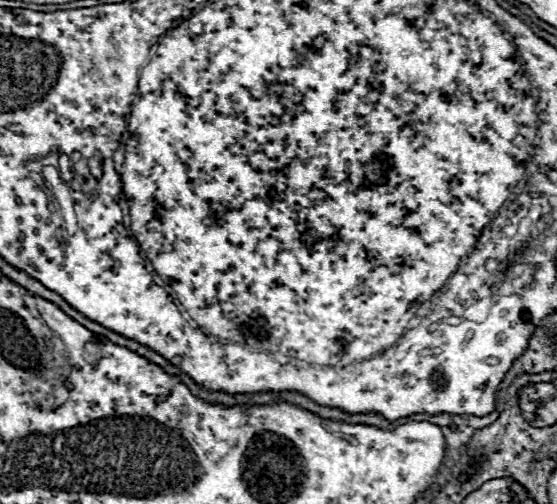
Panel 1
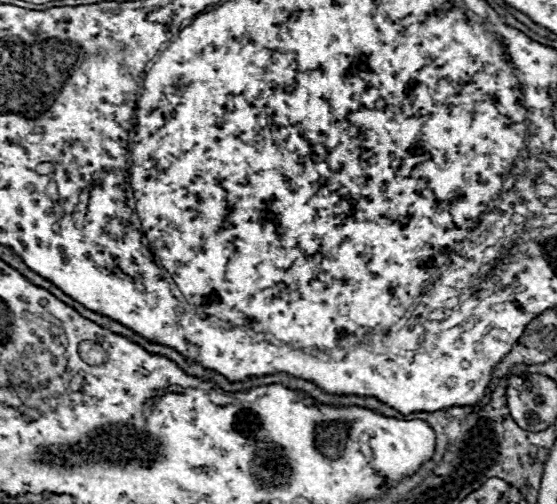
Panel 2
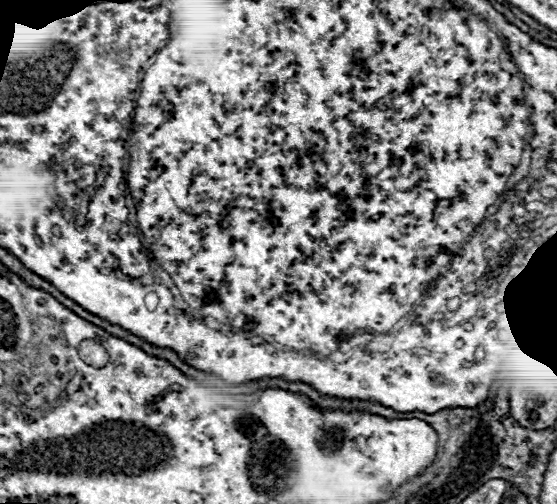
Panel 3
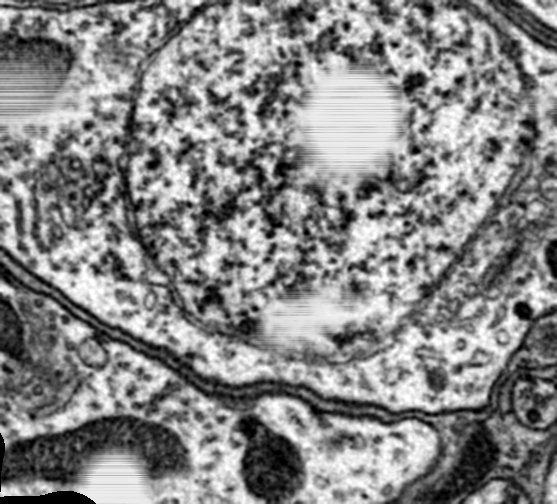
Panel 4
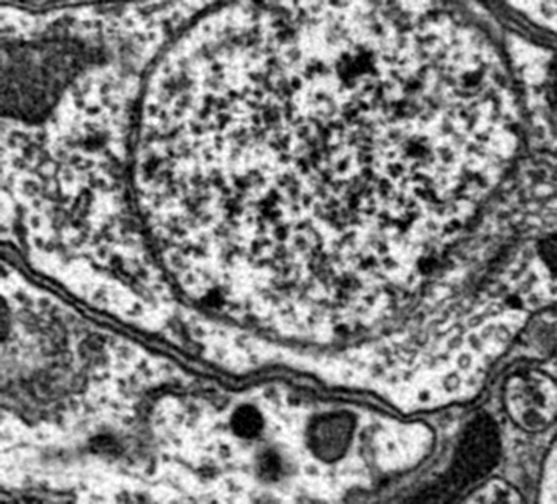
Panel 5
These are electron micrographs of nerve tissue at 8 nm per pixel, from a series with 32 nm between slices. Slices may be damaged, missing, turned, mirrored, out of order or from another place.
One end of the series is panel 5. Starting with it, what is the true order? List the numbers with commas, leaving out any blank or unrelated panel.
5, 2, 3, 4, 1

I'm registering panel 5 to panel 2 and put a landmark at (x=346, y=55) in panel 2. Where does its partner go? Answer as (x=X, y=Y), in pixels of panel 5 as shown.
(x=346, y=55)

